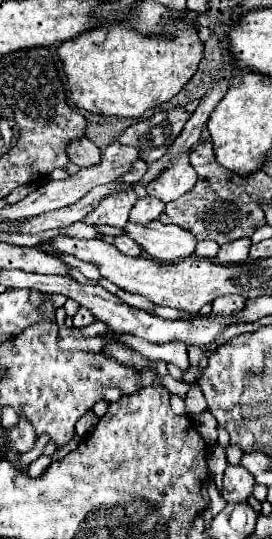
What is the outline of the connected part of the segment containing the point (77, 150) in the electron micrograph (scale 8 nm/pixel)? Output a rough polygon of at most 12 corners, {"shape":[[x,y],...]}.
{"shape":[[87,137],[69,143],[69,161],[97,165],[101,151]]}

